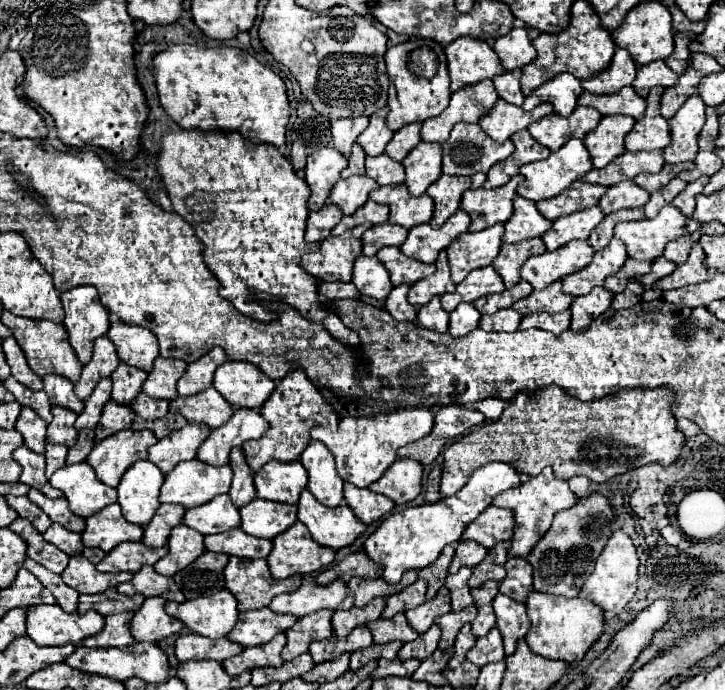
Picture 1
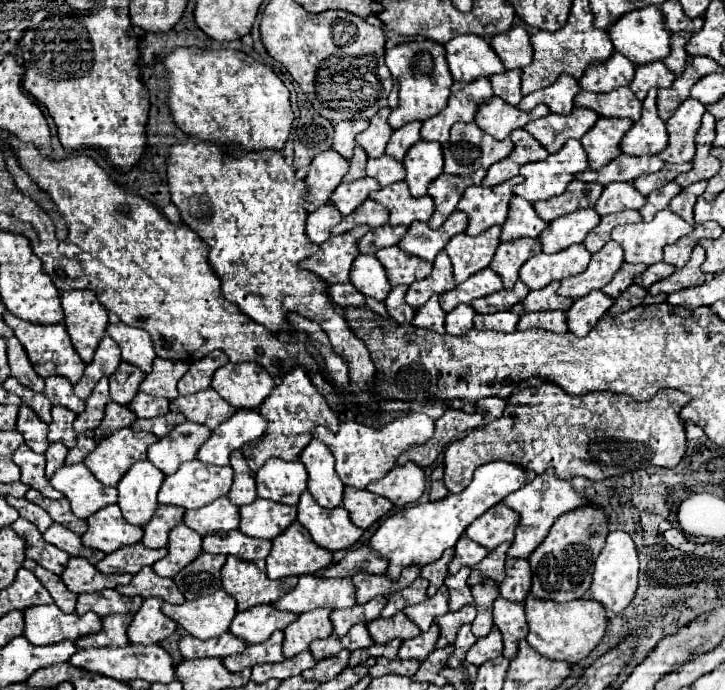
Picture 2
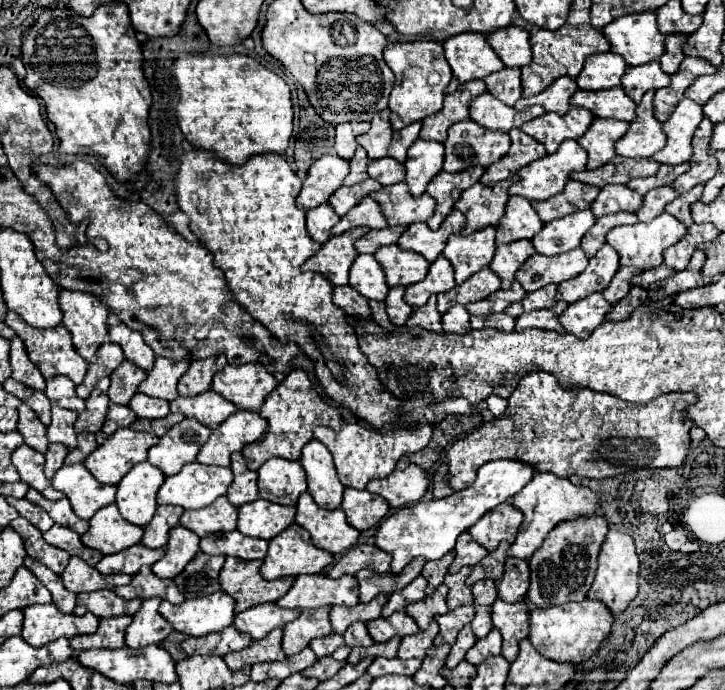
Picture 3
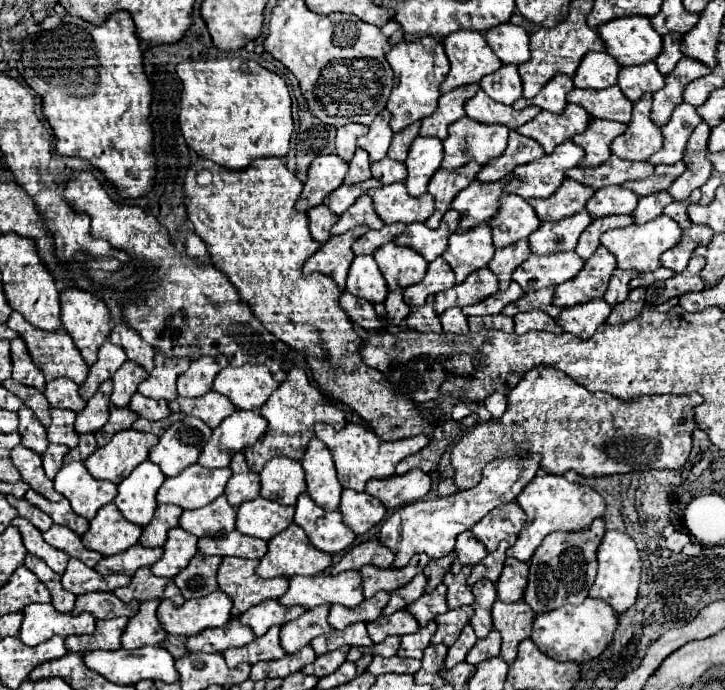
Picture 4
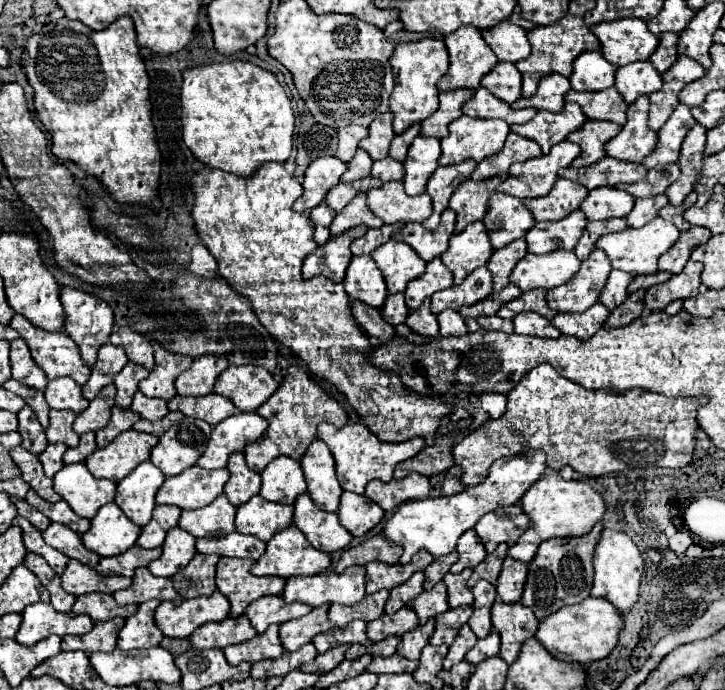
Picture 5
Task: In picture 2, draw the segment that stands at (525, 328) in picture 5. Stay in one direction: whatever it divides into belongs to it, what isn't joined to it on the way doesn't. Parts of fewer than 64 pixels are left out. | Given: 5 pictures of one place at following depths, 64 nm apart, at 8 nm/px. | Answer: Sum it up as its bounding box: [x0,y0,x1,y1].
[518,312,568,334]

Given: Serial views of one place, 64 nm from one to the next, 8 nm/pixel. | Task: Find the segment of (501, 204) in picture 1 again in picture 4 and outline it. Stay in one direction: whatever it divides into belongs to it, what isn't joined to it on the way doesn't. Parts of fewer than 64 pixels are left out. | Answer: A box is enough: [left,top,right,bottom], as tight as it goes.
[452,178,508,232]

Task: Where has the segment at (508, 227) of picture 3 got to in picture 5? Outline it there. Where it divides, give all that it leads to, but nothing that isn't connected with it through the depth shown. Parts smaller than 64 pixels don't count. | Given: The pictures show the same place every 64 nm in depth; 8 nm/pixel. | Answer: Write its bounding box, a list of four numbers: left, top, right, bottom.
[484,192,532,248]

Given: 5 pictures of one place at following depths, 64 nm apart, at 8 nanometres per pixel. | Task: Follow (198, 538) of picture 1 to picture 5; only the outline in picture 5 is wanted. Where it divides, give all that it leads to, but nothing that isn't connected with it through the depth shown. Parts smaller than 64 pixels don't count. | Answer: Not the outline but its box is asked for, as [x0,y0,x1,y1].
[148,526,196,578]

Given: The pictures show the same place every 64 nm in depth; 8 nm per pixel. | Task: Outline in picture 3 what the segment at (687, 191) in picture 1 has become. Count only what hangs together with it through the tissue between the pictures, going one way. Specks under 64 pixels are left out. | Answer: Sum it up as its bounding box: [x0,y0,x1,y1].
[666,186,702,226]

